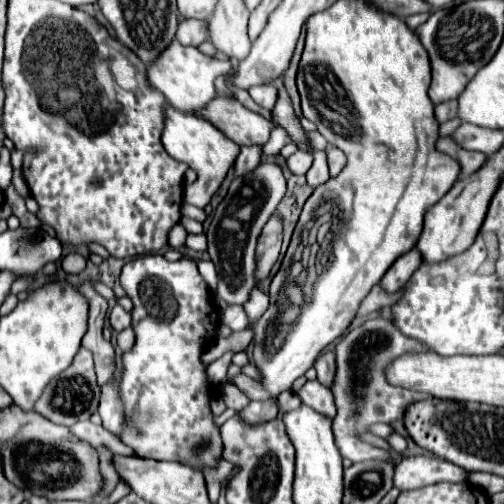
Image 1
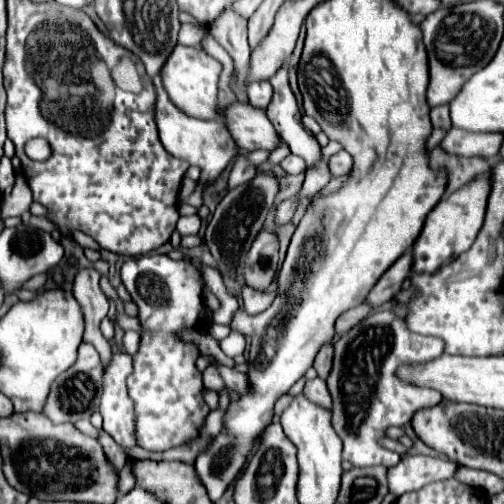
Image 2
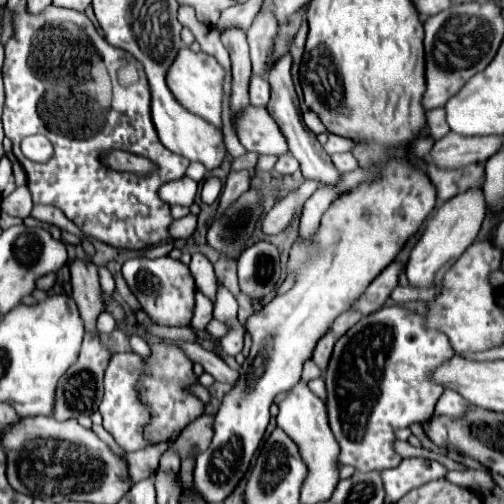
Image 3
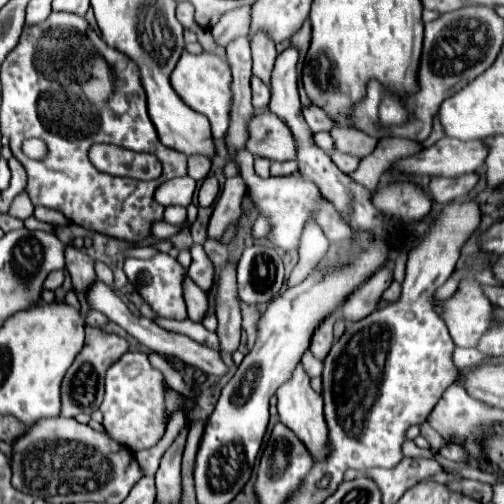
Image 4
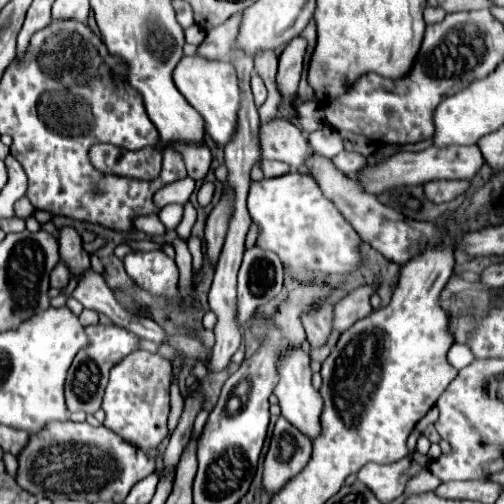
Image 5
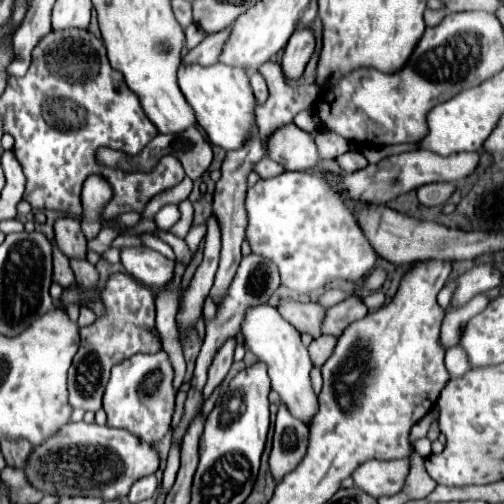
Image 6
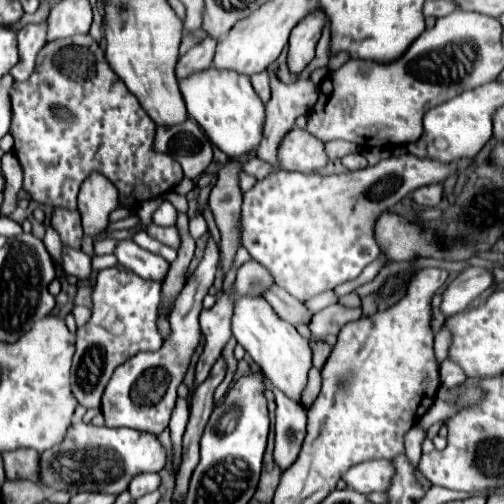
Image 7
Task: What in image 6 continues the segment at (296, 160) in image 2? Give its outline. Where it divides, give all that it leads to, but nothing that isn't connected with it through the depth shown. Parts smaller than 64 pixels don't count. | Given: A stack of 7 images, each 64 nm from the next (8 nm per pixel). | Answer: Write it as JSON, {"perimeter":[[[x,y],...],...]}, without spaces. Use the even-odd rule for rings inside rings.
{"perimeter":[[[264,156],[256,166],[254,170],[260,174],[260,178],[272,178],[272,176],[278,176],[284,172],[284,168],[280,168],[280,164],[276,164],[274,160],[270,160],[268,156]]]}

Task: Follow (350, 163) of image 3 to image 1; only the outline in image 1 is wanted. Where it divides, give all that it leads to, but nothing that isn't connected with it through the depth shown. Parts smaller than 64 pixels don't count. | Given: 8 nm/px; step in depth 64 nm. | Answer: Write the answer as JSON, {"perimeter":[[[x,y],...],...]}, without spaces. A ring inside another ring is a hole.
{"perimeter":[[[328,148],[326,150],[326,158],[328,158],[328,168],[330,168],[330,176],[338,176],[340,170],[346,166],[346,156],[342,150],[338,148]]]}

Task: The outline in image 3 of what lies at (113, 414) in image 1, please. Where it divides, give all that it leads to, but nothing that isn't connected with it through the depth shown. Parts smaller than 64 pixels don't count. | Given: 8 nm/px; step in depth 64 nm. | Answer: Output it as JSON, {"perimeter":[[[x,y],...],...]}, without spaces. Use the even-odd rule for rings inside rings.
{"perimeter":[[[124,352],[124,354],[114,354],[104,376],[104,398],[100,404],[100,414],[104,418],[104,428],[114,436],[114,440],[126,450],[142,450],[146,448],[144,440],[144,426],[148,422],[148,408],[140,402],[136,396],[136,382],[140,380],[142,372],[142,358],[134,352]]]}

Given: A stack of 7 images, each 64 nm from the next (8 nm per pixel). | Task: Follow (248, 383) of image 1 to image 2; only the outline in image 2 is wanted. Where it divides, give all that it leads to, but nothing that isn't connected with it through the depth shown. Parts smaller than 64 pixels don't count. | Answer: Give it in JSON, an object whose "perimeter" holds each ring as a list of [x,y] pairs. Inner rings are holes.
{"perimeter":[[[220,366],[220,374],[222,374],[228,388],[232,388],[232,390],[236,390],[240,394],[248,392],[248,376],[246,374],[242,374],[238,370],[230,370],[228,366]]]}

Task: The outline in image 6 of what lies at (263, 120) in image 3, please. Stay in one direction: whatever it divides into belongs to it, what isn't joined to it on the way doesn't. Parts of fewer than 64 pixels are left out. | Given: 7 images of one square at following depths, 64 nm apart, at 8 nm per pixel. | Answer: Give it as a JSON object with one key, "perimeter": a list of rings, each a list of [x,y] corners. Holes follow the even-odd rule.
{"perimeter":[[[296,124],[280,128],[280,132],[272,136],[272,148],[268,148],[268,156],[274,162],[280,162],[286,170],[308,170],[320,160],[314,136],[300,130]]]}

